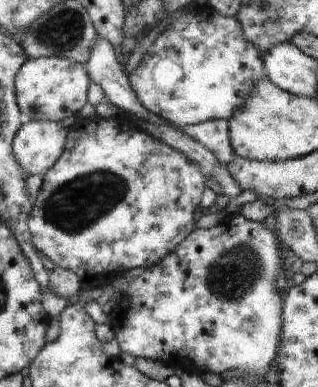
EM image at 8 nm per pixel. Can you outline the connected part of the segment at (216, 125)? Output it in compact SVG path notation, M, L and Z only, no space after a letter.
M211 119L194 126L177 126L177 129L181 129L185 135L189 135L201 142L201 145L205 145L216 155L220 164L227 166L234 161L234 156L237 153L230 140L230 128L227 121Z

